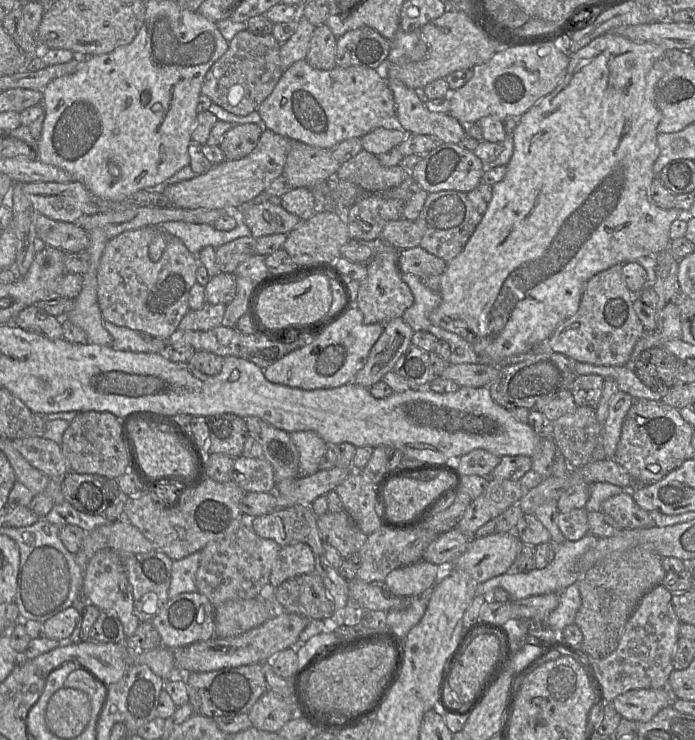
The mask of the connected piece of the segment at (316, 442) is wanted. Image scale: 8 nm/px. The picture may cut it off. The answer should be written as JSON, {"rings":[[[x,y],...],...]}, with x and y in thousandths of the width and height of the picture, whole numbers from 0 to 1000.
{"rings":[[[450,582],[420,584],[417,591],[430,609],[430,645],[455,639],[472,600]]]}

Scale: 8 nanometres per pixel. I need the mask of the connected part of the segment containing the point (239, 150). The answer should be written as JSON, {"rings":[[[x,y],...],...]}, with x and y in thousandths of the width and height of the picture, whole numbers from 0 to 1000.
{"rings":[[[338,168],[321,184],[315,196],[325,216],[344,216],[360,208],[368,199],[378,172],[373,168]]]}

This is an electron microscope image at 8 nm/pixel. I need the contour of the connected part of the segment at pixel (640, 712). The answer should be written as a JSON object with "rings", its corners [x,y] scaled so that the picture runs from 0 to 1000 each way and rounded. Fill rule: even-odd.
{"rings":[[[961,928],[914,931],[892,938],[879,947],[879,953],[902,973],[932,976],[950,959],[967,954],[971,945]]]}

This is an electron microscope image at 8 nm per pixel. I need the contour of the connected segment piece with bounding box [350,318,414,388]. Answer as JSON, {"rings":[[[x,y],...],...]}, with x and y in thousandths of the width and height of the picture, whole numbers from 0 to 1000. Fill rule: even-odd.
{"rings":[[[578,430],[558,434],[550,451],[532,473],[524,496],[514,503],[508,515],[527,524],[548,515],[550,509],[564,501],[573,485],[593,466],[596,446]]]}

